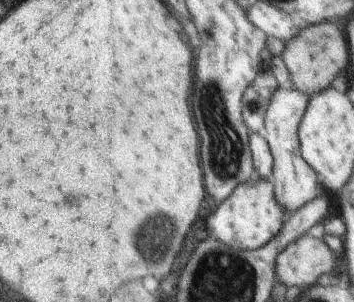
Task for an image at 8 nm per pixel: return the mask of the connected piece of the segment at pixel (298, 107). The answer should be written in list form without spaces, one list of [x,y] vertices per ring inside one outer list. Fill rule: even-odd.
[[[293,87],[278,89],[275,91],[275,97],[273,97],[273,101],[267,109],[267,117],[265,117],[265,139],[269,143],[274,159],[272,177],[275,197],[286,214],[295,213],[300,207],[313,201],[315,197],[328,193],[327,189],[321,185],[317,171],[305,161],[302,154],[299,131],[310,100],[310,95]]]

